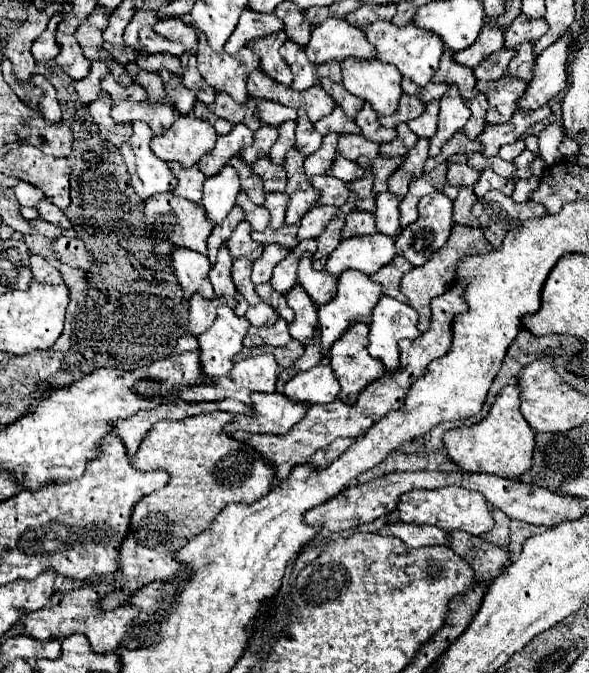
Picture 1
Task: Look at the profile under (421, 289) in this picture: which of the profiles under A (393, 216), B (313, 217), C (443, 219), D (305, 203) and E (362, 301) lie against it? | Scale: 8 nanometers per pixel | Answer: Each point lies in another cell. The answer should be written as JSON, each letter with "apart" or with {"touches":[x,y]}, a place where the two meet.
{"A":"apart","B":"apart","C":{"touches":[438,249]},"D":"apart","E":"apart"}

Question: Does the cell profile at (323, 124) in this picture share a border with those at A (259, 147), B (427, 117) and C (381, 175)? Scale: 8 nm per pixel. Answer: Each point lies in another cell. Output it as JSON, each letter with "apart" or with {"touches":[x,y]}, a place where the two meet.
{"A":"apart","B":"apart","C":"apart"}

